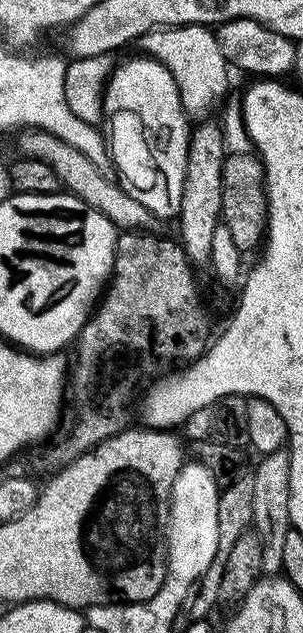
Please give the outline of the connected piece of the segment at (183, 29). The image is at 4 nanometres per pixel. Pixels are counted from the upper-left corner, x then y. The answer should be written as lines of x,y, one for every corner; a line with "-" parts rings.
187,25
172,28
168,33
165,29
153,29
150,33
144,33
139,42
140,52
146,57
153,57
163,63
171,71
172,78
175,79
179,87
180,101
187,117
199,119
206,116
209,107
215,99
221,98
227,91
229,81
227,71
229,64
219,50
219,43
216,34
208,27
203,25

